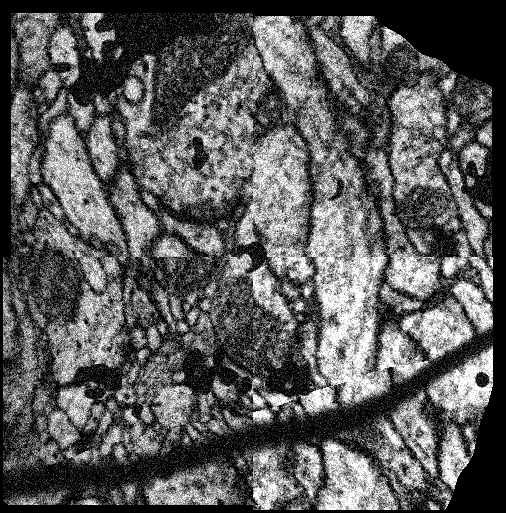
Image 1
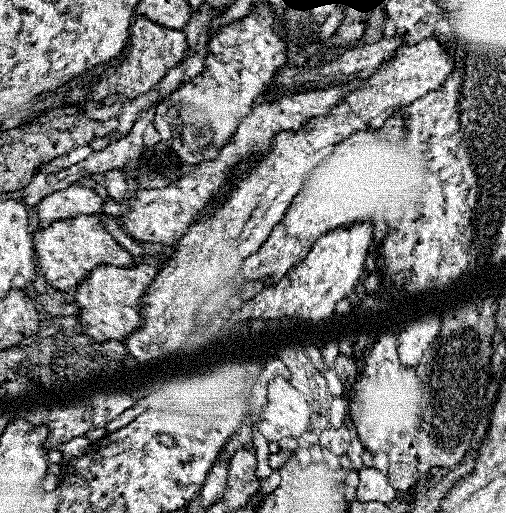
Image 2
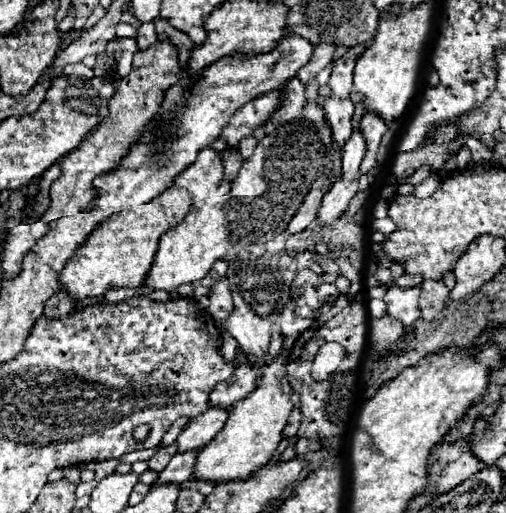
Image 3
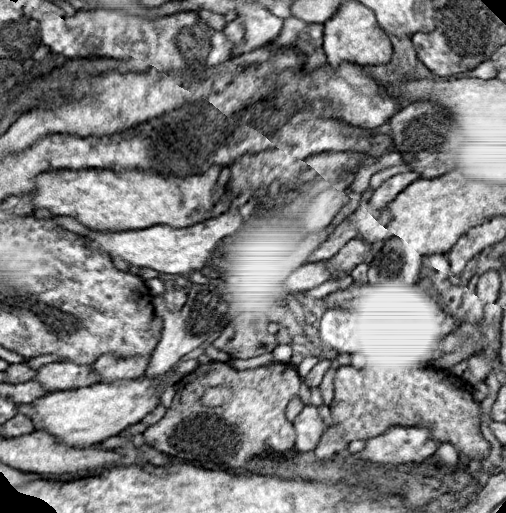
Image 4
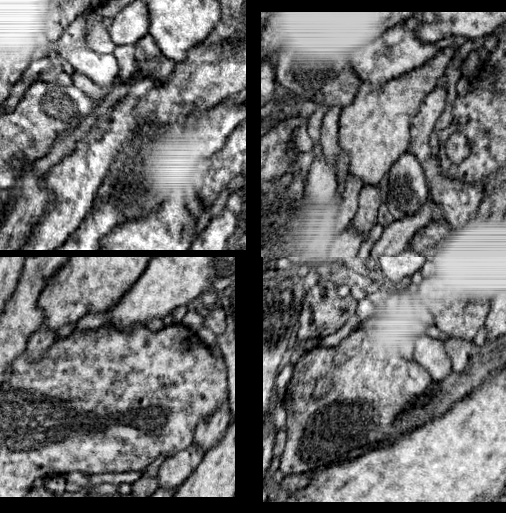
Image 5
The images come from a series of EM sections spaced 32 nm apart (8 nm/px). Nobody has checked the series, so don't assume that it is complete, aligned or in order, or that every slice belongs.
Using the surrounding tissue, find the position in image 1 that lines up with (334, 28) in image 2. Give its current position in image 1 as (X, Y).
(371, 43)

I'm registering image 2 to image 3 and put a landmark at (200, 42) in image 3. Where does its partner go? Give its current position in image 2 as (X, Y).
(131, 261)

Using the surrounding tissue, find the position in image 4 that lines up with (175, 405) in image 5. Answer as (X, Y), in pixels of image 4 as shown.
(92, 327)

